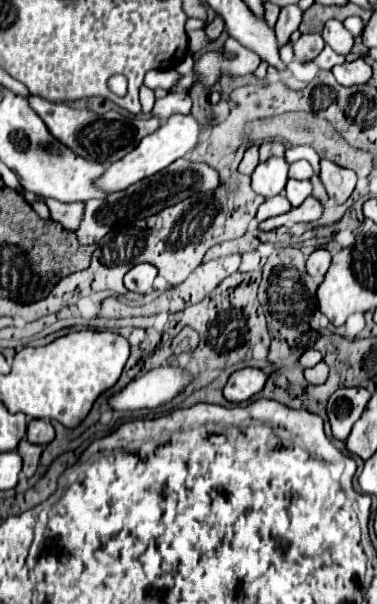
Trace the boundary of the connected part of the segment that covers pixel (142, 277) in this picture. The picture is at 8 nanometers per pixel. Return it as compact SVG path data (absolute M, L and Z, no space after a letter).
M137 264L125 274L125 288L131 292L145 294L157 276L157 268L151 264Z

